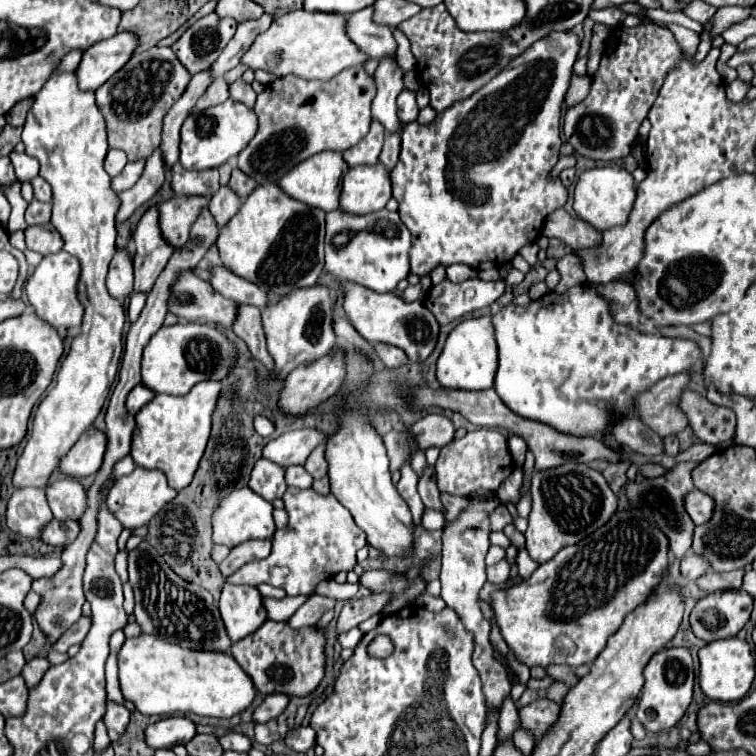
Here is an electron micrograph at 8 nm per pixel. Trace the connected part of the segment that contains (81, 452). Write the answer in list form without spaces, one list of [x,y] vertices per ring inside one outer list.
[[[89,429],[71,447],[69,455],[61,459],[61,469],[77,479],[93,475],[101,469],[105,447],[107,447],[107,435],[99,429]]]

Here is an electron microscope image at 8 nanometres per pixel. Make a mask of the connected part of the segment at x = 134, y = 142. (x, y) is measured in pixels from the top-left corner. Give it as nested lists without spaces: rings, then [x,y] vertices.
[[[151,47],[143,53],[133,55],[105,85],[101,85],[95,91],[97,107],[99,107],[99,111],[103,113],[103,117],[107,121],[109,147],[123,149],[127,153],[129,161],[147,159],[153,153],[153,147],[157,147],[161,143],[161,125],[163,125],[165,113],[183,95],[189,81],[191,81],[189,71],[179,63],[179,59],[173,55],[171,47]]]

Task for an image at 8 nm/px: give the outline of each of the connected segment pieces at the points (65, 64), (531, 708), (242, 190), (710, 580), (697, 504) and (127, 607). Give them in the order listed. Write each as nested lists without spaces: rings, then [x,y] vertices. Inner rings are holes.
[[[73,49],[73,51],[69,51],[69,55],[65,55],[63,61],[61,61],[61,71],[73,71],[73,69],[79,65],[81,55],[83,55],[81,49]]]
[[[537,699],[523,707],[519,711],[521,715],[521,727],[533,729],[537,733],[537,741],[541,739],[543,733],[547,733],[547,727],[551,727],[557,721],[559,715],[559,703],[549,701],[549,699]]]
[[[237,167],[233,169],[231,179],[229,179],[229,189],[231,189],[239,199],[245,199],[245,197],[255,189],[255,185],[257,185],[257,183],[253,183],[253,179],[245,177],[241,169],[237,169]]]
[[[743,569],[737,571],[729,571],[729,573],[715,573],[715,571],[707,571],[705,575],[701,575],[697,579],[697,587],[703,593],[713,593],[713,591],[729,591],[729,589],[741,589],[741,577],[743,577]]]
[[[693,489],[691,493],[687,493],[683,503],[685,503],[685,511],[689,513],[689,517],[695,525],[705,523],[709,519],[709,515],[713,515],[713,499],[709,495],[701,493],[699,489]]]
[[[129,582],[123,584],[123,592],[124,592],[123,607],[125,612],[127,613],[127,616],[129,616],[133,613],[135,605],[134,592]]]

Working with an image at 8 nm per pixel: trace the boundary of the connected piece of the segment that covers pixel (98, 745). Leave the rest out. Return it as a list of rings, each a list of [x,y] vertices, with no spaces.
[[[101,721],[101,723],[97,723],[97,729],[95,729],[95,745],[93,745],[93,749],[103,751],[103,749],[109,747],[109,743],[111,743],[111,739],[107,735],[107,729],[105,729],[103,721]]]

